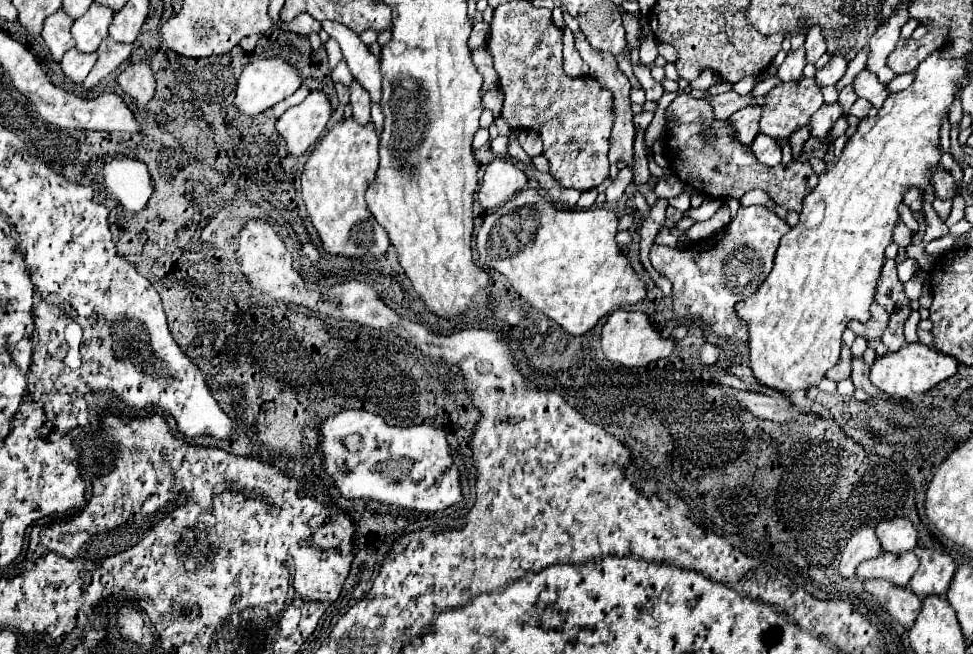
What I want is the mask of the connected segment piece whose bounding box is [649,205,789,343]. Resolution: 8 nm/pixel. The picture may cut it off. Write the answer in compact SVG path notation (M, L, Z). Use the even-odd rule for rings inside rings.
M749 205L739 207L733 221L717 237L683 247L653 245L651 263L673 283L673 313L677 317L701 319L721 339L747 341L747 327L737 319L735 303L751 297L773 269L773 257L781 237L789 231L787 223L773 211Z

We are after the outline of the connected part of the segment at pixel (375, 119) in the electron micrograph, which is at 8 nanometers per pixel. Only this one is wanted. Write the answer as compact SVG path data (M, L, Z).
M371 103L371 120L375 125L378 135L380 135L384 128L384 115L381 107L377 103Z

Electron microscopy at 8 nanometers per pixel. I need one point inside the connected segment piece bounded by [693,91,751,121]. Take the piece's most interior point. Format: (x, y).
(724, 104)

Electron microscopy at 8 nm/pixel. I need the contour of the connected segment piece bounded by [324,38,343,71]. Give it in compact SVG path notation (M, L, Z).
M329 38L324 45L326 53L328 55L329 68L331 71L333 71L333 69L343 58L340 46L338 42L333 38Z

